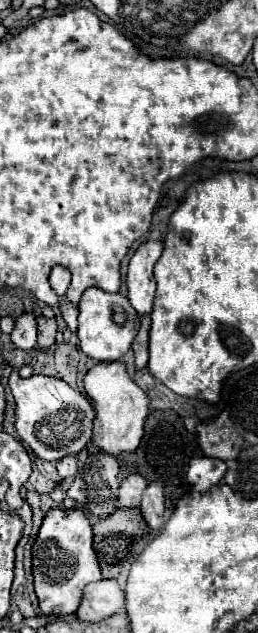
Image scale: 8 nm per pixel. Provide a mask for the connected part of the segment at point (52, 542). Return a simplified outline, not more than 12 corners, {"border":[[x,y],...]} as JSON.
{"border":[[80,508],[48,510],[32,546],[46,616],[102,580]]}

